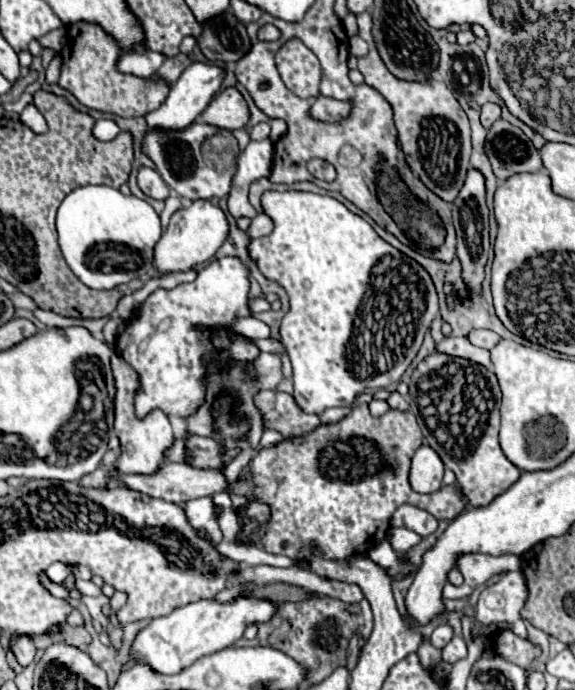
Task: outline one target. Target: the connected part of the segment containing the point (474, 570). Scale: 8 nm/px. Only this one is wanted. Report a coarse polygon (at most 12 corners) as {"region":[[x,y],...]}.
{"region":[[462,556],[458,570],[461,586],[446,583],[443,597],[468,598],[496,574],[520,570],[522,558]]}

